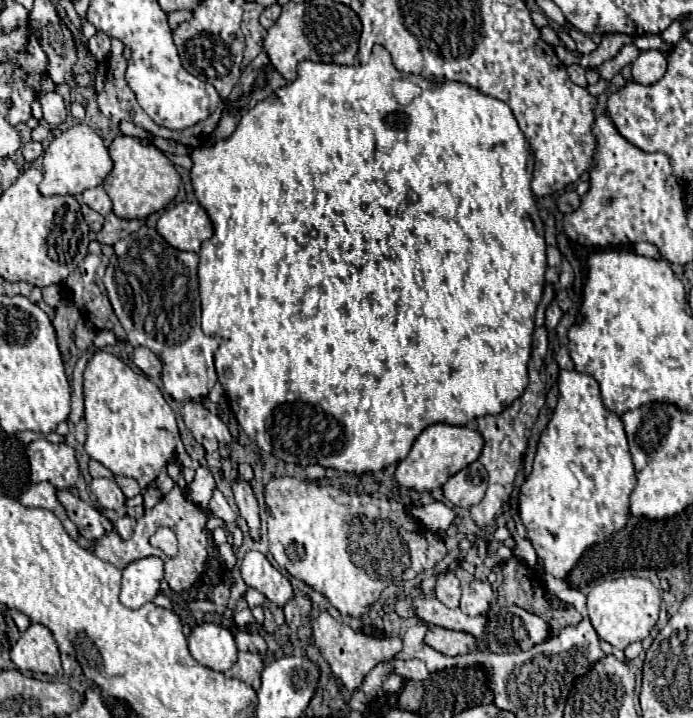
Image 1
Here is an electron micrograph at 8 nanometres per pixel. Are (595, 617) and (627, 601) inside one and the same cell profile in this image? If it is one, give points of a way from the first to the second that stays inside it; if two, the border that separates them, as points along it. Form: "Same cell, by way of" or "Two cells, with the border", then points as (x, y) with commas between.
Same cell, by way of (611, 607)

